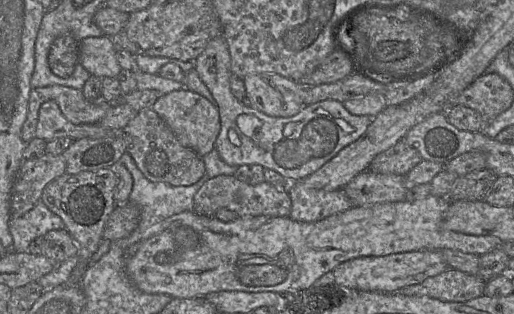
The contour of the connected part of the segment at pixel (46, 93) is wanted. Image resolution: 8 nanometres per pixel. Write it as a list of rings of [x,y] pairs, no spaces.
[[[53,84],[32,88],[27,118],[21,131],[21,137],[25,143],[36,137],[39,110],[41,105],[48,100],[56,101],[63,115],[76,125],[99,123],[106,116],[111,106],[111,103],[104,99],[91,103],[85,99],[82,90],[69,86]]]

